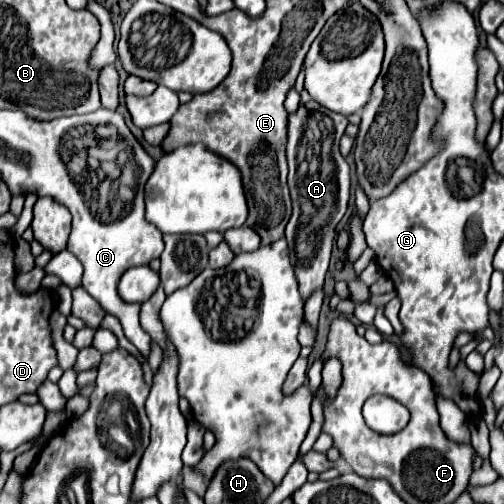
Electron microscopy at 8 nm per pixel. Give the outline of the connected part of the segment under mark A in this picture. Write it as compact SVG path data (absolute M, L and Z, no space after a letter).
M310 99L288 117L288 187L292 195L292 217L286 225L286 241L290 261L294 265L300 293L304 299L324 285L330 253L336 239L336 225L344 217L350 197L350 167L340 153L340 139L348 127L348 119L328 111Z

